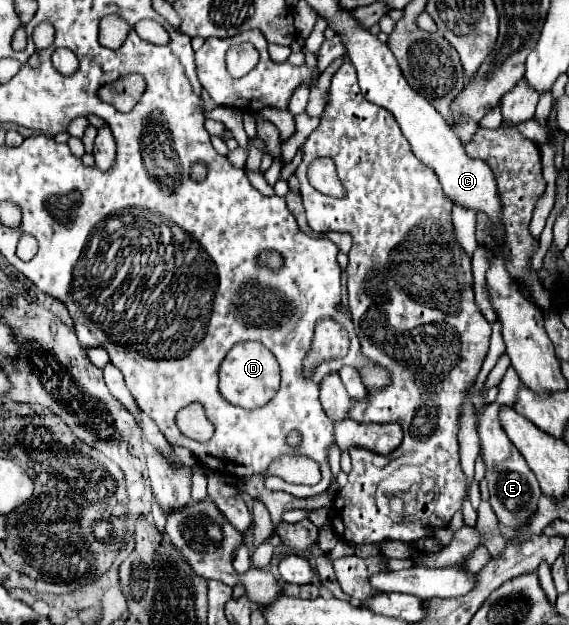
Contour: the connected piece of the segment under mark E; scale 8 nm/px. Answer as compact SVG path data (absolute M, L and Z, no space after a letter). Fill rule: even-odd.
M507 369L501 385L499 385L499 397L495 403L487 405L483 409L483 413L479 415L479 427L477 427L477 433L479 433L479 439L481 439L481 457L487 465L487 485L489 485L489 493L491 493L491 507L497 515L497 519L509 527L509 529L519 529L527 523L529 515L535 511L537 507L537 499L541 495L541 489L539 489L539 483L533 475L533 471L527 467L523 455L517 451L517 447L509 441L509 437L505 435L505 431L501 431L501 425L499 425L499 417L497 417L497 411L501 405L513 405L515 403L515 393L521 385L521 379L517 379L517 371L513 369Z

